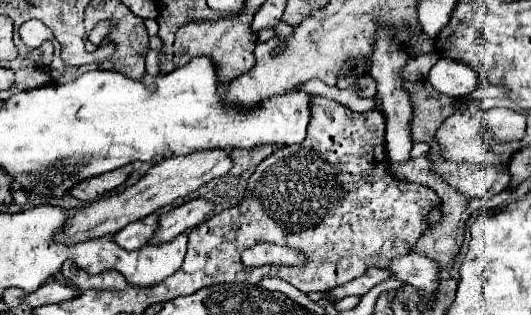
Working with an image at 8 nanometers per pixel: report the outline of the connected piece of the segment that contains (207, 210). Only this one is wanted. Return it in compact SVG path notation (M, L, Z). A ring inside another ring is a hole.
M193 199L181 207L175 207L163 215L159 215L159 225L153 237L147 241L149 245L161 245L173 241L185 229L193 229L211 217L213 205L205 199Z

